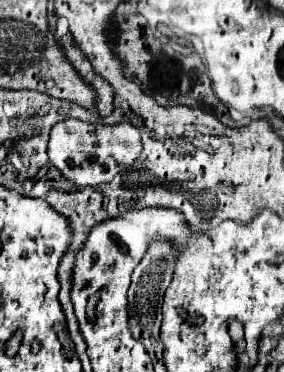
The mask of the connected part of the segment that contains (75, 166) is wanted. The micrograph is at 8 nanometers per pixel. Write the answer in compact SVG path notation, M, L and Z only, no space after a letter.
M75 118L61 120L51 130L51 140L47 149L49 160L61 174L74 184L82 187L98 186L108 183L121 172L121 168L131 166L141 154L141 136L139 128L129 122L107 124L89 124Z

